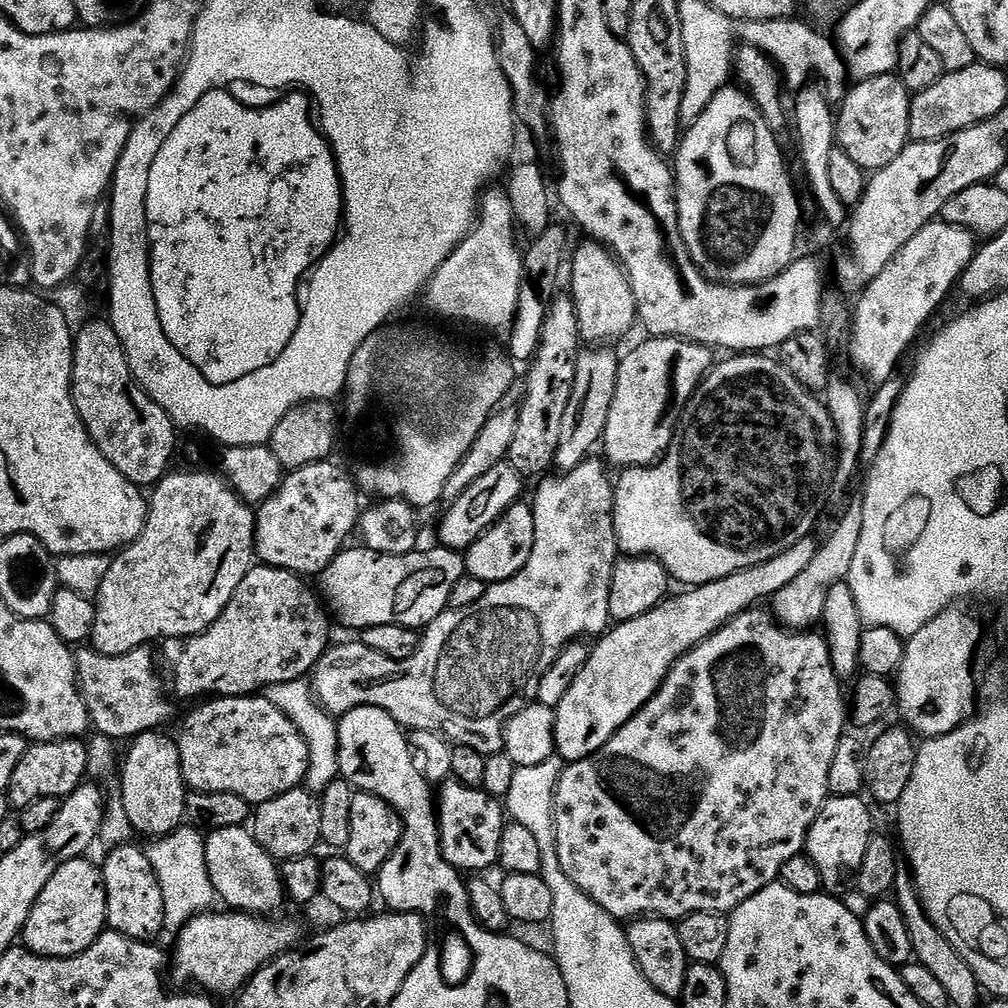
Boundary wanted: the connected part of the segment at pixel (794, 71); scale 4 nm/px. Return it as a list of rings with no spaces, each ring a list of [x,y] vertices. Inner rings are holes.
[[[796,19],[733,20],[732,33],[741,43],[763,50],[781,71],[787,87],[789,85],[792,90],[799,90],[805,87],[810,74],[814,74],[824,82],[822,86],[831,103],[843,101],[848,88],[848,76],[837,45],[829,37],[826,39],[822,33]]]

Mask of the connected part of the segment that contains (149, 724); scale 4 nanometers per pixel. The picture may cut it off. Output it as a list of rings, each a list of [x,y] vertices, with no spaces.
[[[84,646],[75,653],[76,679],[80,697],[88,711],[91,727],[115,742],[131,741],[143,732],[159,729],[172,716],[172,704],[164,697],[161,673],[152,665],[151,647],[136,648],[121,656],[103,656]]]

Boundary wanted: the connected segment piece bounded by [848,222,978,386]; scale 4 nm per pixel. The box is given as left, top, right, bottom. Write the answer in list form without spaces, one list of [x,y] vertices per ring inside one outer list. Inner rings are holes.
[[[933,222],[902,246],[900,253],[886,266],[874,280],[868,284],[863,292],[859,293],[856,304],[856,313],[853,311],[850,316],[850,333],[852,337],[848,340],[848,356],[852,364],[872,383],[872,386],[879,386],[891,379],[895,374],[896,366],[900,359],[908,352],[908,347],[916,340],[916,335],[924,328],[924,323],[935,314],[940,308],[940,303],[948,296],[948,291],[957,287],[960,274],[966,270],[972,257],[976,255],[978,247],[977,237],[964,228],[943,222]]]

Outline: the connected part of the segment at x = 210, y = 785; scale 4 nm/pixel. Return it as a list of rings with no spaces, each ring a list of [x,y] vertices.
[[[263,695],[255,696],[221,696],[209,699],[201,708],[196,708],[184,720],[184,729],[178,735],[180,745],[180,761],[182,762],[182,774],[185,785],[193,792],[225,792],[226,794],[238,794],[250,806],[270,802],[270,798],[278,798],[290,790],[301,787],[308,779],[308,750],[304,736],[296,729],[296,724],[287,718],[280,709],[274,707]]]

